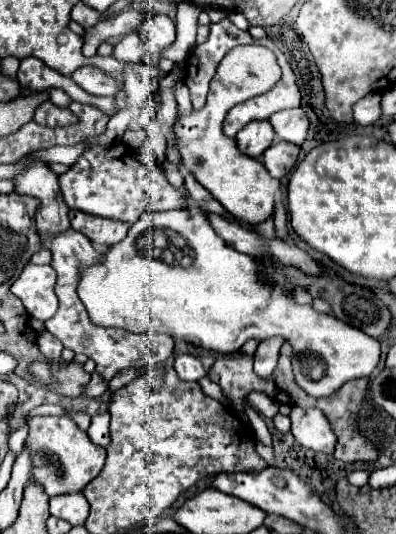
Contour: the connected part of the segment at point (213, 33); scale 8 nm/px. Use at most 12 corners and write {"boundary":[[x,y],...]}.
{"boundary":[[230,19],[186,59],[192,109],[204,107],[210,79],[222,57],[250,45],[248,31]]}

